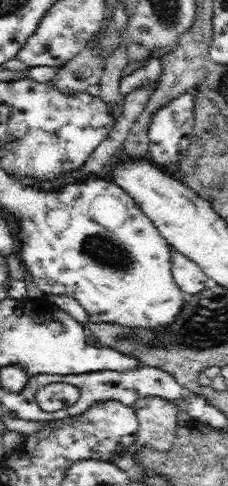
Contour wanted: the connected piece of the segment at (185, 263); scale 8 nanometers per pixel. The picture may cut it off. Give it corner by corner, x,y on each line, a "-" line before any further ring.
172,249
170,254
172,274
180,290
187,296
203,291
208,278
203,270
194,261
175,249

